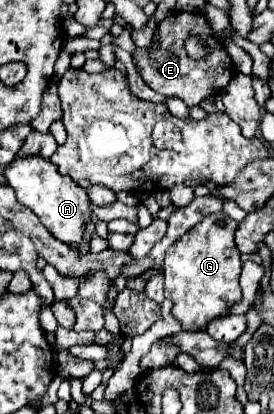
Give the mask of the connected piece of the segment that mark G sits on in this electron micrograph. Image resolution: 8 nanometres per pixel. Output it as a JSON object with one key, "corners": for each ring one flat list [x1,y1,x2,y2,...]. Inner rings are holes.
{"corners":[[217,212,203,218,201,224,169,246,163,260,165,298,173,302,171,314,181,324,183,332,205,330,213,318,227,314,241,302,241,258,235,244,235,230,237,222,233,222,225,212]]}

